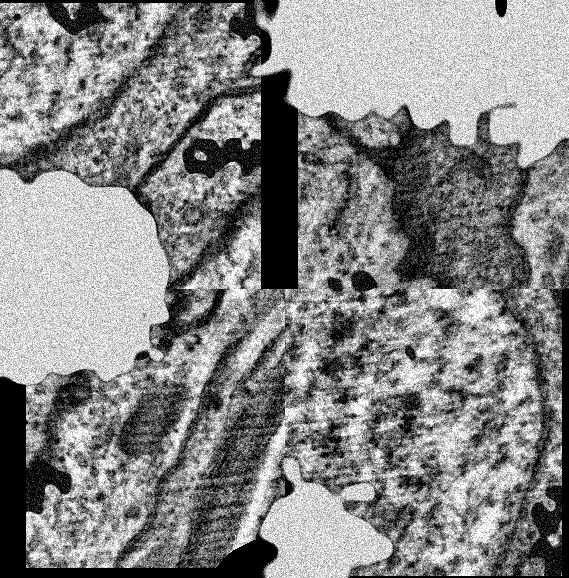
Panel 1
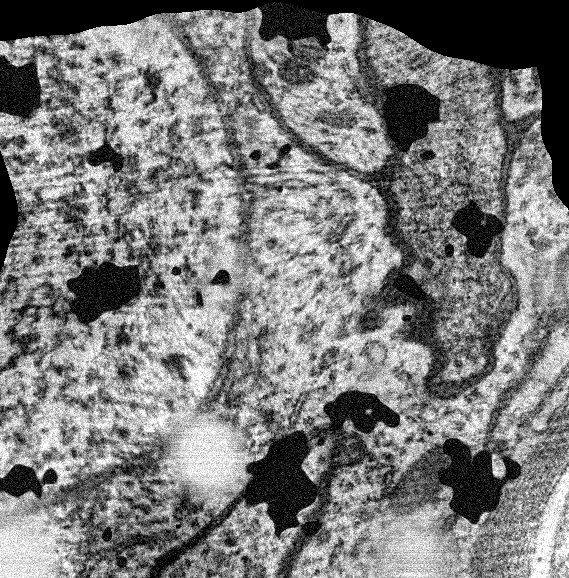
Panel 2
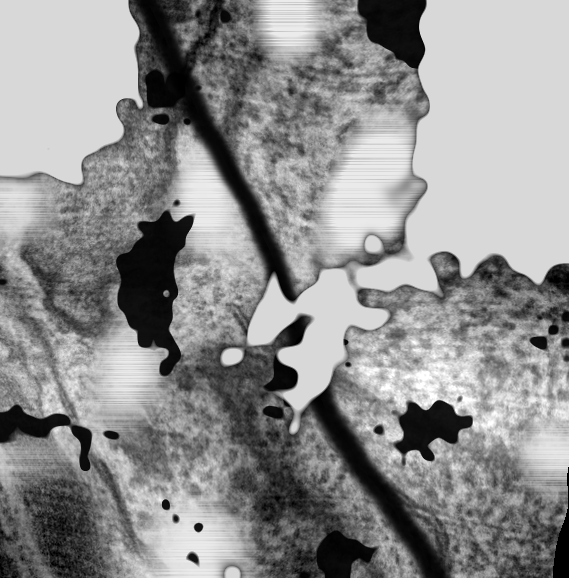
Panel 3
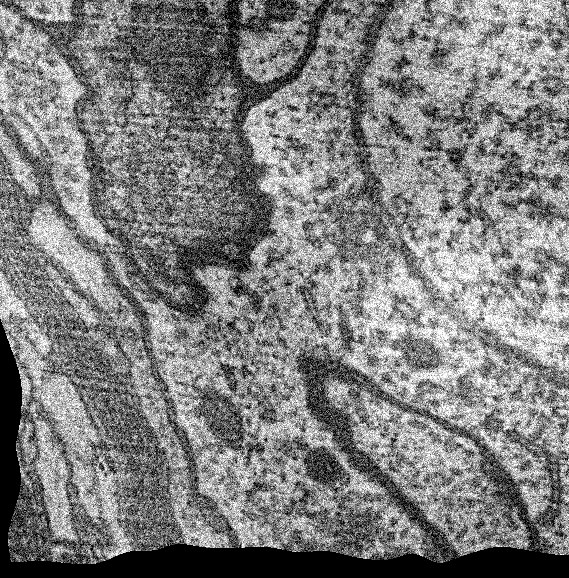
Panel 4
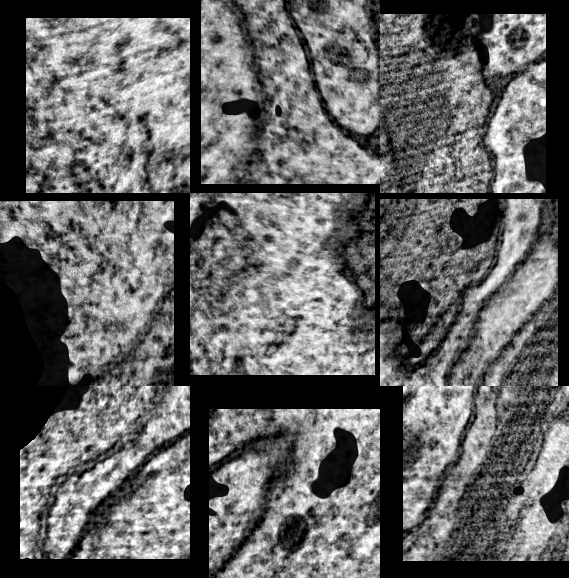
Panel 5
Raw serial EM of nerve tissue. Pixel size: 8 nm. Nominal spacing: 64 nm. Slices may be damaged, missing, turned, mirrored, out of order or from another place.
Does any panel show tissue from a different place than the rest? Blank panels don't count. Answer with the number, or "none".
none

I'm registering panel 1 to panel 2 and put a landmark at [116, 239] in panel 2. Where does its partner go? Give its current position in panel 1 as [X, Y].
[387, 470]

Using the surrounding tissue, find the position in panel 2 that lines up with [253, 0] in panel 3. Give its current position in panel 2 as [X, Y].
[213, 39]

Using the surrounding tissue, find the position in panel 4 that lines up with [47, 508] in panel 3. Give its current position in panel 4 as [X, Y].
[123, 476]

